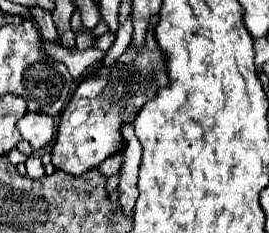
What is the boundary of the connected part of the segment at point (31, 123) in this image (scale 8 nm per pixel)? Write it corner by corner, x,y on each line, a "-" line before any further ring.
27,112
17,122
17,128
19,128
23,140
27,140
33,150
45,148
47,144
53,142
53,136
55,136
55,120
47,114

